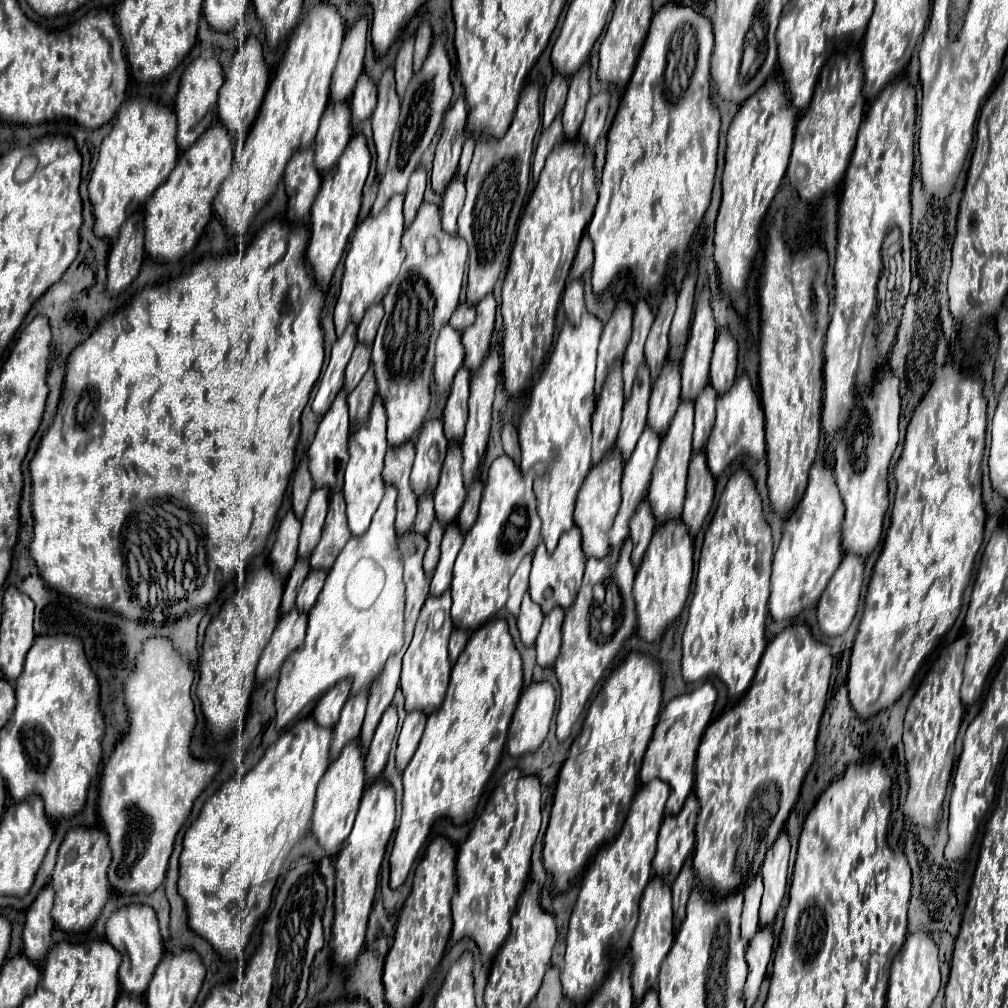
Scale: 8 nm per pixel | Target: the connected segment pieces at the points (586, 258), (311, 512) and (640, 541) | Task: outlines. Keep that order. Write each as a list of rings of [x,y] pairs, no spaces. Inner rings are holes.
[[[583,235],[577,255],[575,255],[575,261],[573,261],[571,277],[581,277],[591,265],[593,265],[593,241],[587,235]]]
[[[327,487],[315,489],[301,521],[303,527],[299,537],[299,555],[311,555],[315,545],[319,543],[327,515],[327,503],[329,503],[329,489]]]
[[[643,499],[639,503],[639,507],[635,509],[635,515],[629,521],[629,537],[633,541],[631,561],[633,561],[635,567],[639,567],[641,559],[643,559],[643,553],[645,553],[645,549],[649,545],[653,529],[655,529],[655,517],[653,517],[651,505],[645,503],[645,499]]]

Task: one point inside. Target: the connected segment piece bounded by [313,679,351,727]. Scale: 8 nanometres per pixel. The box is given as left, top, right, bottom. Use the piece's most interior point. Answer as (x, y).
(327, 712)

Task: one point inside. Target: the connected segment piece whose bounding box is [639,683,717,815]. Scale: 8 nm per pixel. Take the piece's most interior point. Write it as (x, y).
(671, 755)

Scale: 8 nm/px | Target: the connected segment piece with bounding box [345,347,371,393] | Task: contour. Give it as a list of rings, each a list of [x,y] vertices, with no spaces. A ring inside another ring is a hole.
[[[363,347],[361,353],[359,353],[359,349],[355,349],[355,353],[351,355],[351,361],[347,365],[347,371],[345,371],[345,391],[347,393],[351,393],[357,387],[357,383],[369,369],[369,363],[371,363],[371,355],[367,355],[367,347]]]

